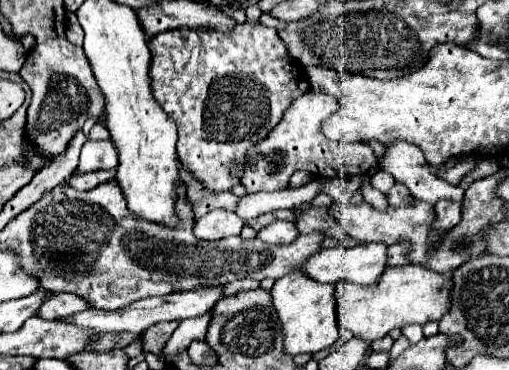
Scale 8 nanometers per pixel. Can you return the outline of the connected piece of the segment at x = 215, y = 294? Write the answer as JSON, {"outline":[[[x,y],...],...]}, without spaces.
{"outline":[[[214,286],[214,288],[202,288],[200,290],[188,290],[188,292],[172,292],[166,296],[152,296],[140,302],[132,302],[120,310],[84,310],[80,314],[68,316],[66,320],[84,326],[84,328],[92,328],[96,332],[100,330],[116,330],[116,332],[130,332],[130,334],[142,334],[144,330],[148,330],[148,326],[162,322],[162,320],[184,320],[184,318],[194,318],[194,316],[202,316],[206,312],[210,312],[214,308],[214,304],[222,298],[224,286]]]}

